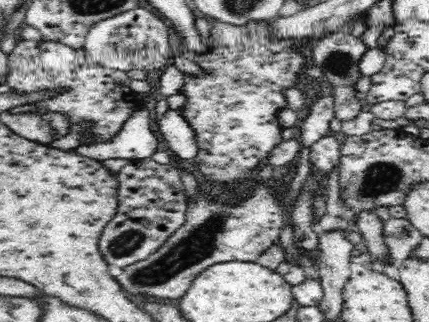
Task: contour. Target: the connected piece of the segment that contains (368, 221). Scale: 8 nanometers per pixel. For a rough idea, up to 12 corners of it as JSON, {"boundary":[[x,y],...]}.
{"boundary":[[355,211],[358,232],[372,257],[386,262],[382,218]]}

